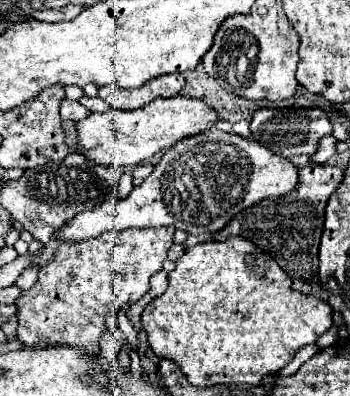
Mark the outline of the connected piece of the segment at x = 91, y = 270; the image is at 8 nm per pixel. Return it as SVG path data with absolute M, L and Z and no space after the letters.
M130 227L88 239L76 247L64 247L48 267L38 271L38 281L18 297L18 339L26 345L74 345L98 353L102 349L100 343L102 333L108 327L110 309L120 309L126 301L136 303L148 291L150 277L160 271L166 261L166 251L172 245L174 231L176 229L172 227Z

